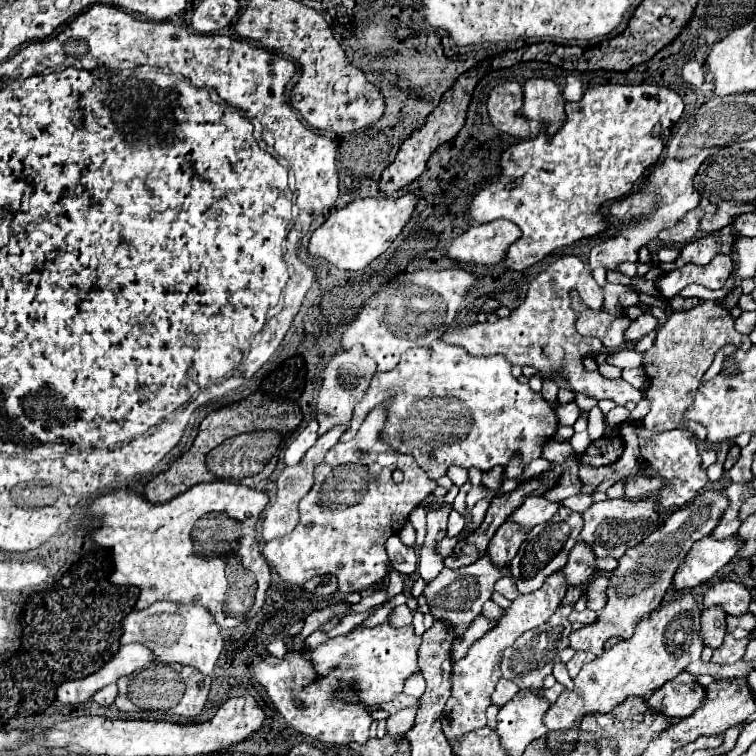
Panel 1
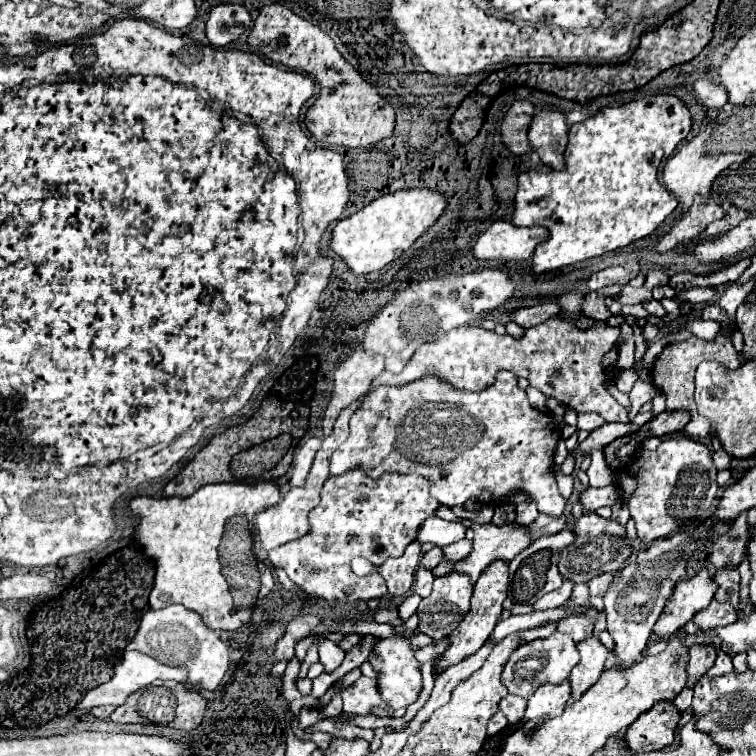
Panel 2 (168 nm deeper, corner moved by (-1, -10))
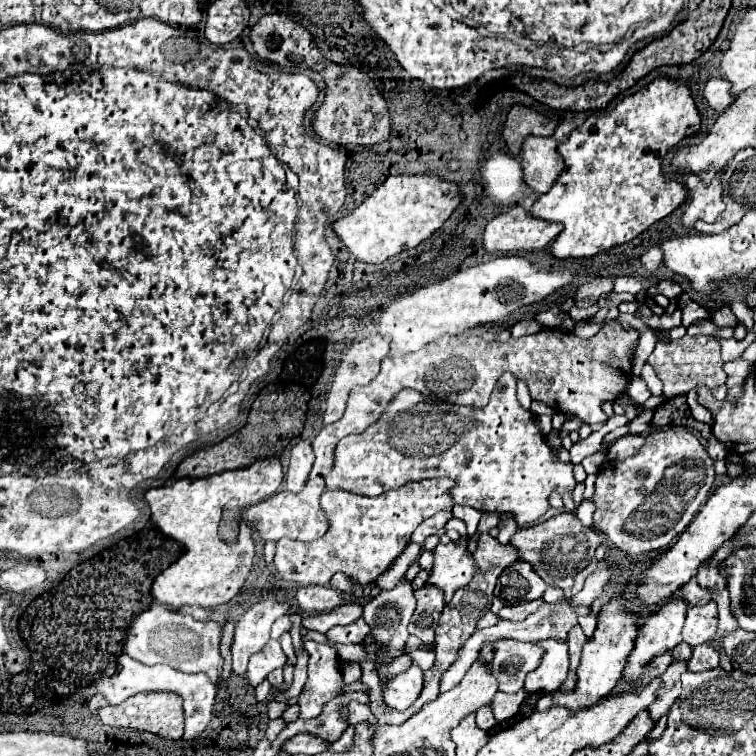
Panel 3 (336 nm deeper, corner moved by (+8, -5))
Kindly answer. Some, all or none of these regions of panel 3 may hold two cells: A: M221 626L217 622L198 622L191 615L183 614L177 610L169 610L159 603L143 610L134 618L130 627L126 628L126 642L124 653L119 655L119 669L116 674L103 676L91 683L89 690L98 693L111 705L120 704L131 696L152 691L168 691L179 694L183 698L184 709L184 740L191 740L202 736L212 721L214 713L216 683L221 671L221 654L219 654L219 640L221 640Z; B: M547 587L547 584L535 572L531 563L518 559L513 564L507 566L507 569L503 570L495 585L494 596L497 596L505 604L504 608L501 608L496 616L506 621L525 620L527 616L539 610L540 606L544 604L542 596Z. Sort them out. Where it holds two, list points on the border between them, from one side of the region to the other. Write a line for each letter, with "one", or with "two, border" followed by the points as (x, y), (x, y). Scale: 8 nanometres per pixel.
A: two, border (124, 653), (128, 653), (143, 663), (164, 663), (187, 673), (202, 672), (215, 683)
B: two, border (542, 597), (521, 601), (514, 605), (505, 605)

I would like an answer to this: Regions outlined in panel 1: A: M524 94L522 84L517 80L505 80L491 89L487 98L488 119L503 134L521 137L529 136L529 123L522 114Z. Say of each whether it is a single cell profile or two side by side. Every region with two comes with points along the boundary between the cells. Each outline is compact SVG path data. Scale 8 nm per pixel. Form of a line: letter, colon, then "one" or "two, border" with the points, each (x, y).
A: one

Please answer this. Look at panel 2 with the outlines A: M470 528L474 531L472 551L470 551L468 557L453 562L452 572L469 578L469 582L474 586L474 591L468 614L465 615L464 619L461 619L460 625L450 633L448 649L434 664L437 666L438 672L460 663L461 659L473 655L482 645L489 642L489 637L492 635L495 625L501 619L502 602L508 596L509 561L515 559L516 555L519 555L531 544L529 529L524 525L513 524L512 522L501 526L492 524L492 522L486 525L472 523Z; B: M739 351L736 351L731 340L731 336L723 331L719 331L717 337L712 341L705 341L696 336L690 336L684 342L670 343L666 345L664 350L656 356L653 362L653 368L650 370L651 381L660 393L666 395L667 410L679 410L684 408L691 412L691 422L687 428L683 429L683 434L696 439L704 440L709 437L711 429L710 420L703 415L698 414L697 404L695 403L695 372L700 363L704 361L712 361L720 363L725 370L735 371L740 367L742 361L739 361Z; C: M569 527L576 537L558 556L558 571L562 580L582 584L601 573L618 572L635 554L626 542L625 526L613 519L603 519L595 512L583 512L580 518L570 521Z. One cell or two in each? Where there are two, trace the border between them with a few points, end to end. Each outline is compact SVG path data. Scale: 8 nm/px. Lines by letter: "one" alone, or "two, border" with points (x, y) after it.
A: two, border (508, 562), (493, 562), (478, 577), (474, 586)
B: one
C: one

